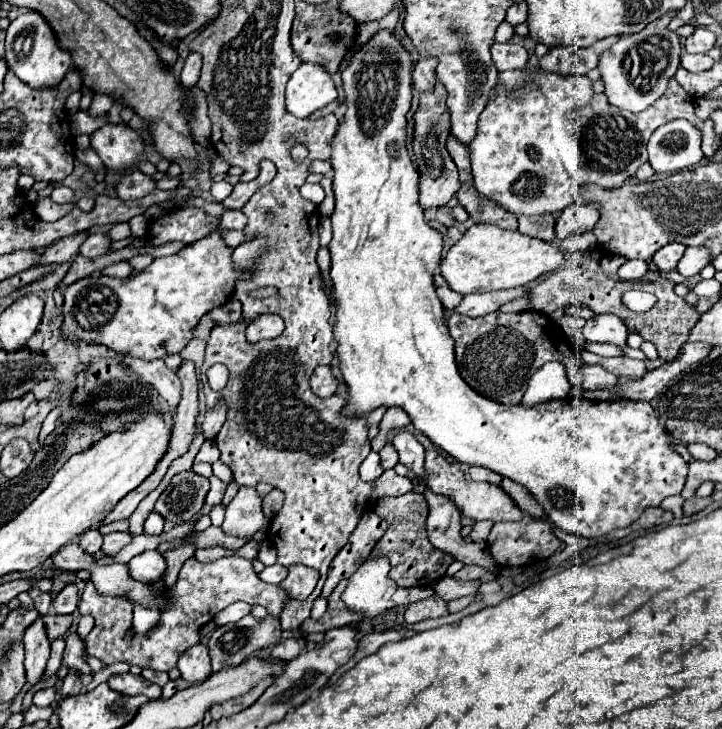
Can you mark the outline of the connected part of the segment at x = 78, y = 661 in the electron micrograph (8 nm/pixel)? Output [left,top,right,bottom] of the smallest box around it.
[62,634,90,672]

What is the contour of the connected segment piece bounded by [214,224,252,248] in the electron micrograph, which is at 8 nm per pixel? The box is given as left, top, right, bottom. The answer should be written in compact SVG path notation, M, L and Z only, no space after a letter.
M218 224L214 230L216 230L216 232L220 232L220 236L224 238L224 242L226 242L228 246L232 246L232 248L240 246L244 240L252 240L252 236L244 234L242 230L226 230L226 228L222 228L220 224Z

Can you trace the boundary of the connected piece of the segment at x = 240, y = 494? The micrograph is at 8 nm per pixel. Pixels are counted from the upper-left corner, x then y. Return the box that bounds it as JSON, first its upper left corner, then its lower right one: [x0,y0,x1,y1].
[222,486,268,538]

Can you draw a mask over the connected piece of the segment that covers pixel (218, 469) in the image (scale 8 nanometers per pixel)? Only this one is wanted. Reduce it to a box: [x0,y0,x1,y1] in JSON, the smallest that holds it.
[212,460,234,484]

